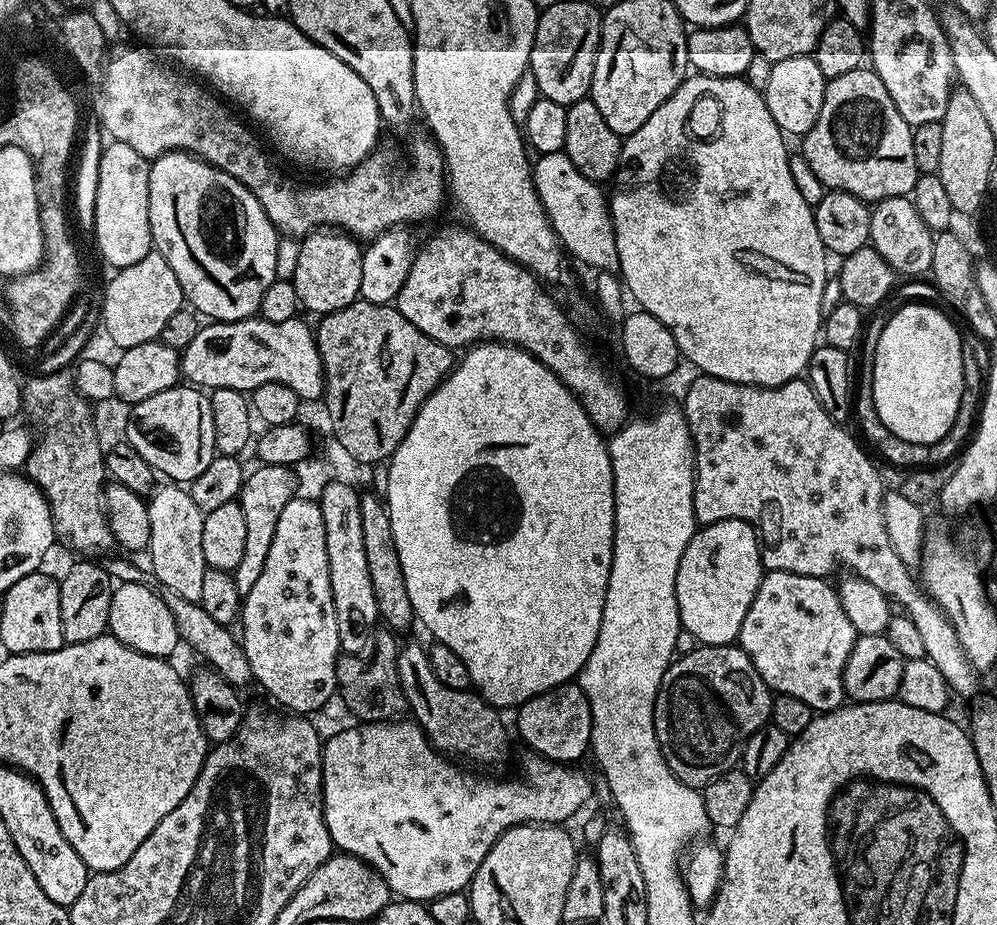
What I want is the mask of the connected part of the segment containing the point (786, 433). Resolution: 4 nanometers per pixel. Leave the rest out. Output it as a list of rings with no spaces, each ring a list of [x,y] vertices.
[[[697,375],[697,380],[688,388],[688,393],[684,396],[684,404],[682,403],[682,411],[684,417],[688,419],[688,429],[692,431],[692,446],[694,449],[694,471],[696,474],[696,485],[694,486],[694,514],[696,515],[697,525],[703,526],[713,524],[714,522],[722,522],[723,520],[744,520],[747,524],[752,525],[756,529],[759,539],[762,541],[762,559],[765,569],[769,572],[793,572],[794,574],[802,574],[803,576],[823,576],[831,577],[831,572],[835,570],[836,564],[845,564],[847,571],[854,576],[866,578],[866,582],[871,582],[874,586],[878,586],[878,590],[882,590],[882,594],[886,594],[889,601],[893,605],[901,604],[903,615],[909,616],[914,622],[914,626],[918,629],[918,634],[922,638],[922,646],[926,656],[938,668],[949,689],[953,693],[965,692],[966,695],[972,696],[980,688],[981,673],[970,662],[970,658],[966,654],[966,650],[962,646],[962,642],[958,642],[958,634],[954,630],[954,626],[949,622],[948,616],[938,607],[923,587],[918,583],[917,577],[910,573],[909,565],[902,562],[902,558],[898,558],[898,554],[894,550],[894,546],[890,542],[890,534],[886,530],[886,518],[884,517],[884,498],[886,495],[886,487],[884,488],[884,480],[880,477],[878,469],[872,465],[873,457],[860,449],[861,441],[851,436],[844,429],[843,423],[832,419],[830,413],[822,406],[822,402],[816,397],[816,393],[812,391],[811,384],[807,379],[797,378],[788,384],[783,384],[777,388],[757,388],[754,384],[735,384],[729,380],[719,380],[713,376]]]

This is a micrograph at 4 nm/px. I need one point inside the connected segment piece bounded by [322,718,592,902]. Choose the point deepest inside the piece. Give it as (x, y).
(391, 799)

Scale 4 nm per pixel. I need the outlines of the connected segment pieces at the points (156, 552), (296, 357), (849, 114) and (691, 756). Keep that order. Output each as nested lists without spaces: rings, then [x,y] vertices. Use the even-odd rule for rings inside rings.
[[[175,482],[162,484],[151,493],[147,501],[150,514],[150,542],[147,551],[152,552],[150,571],[159,583],[172,587],[176,593],[182,594],[182,598],[199,602],[202,598],[202,574],[206,567],[202,554],[205,513],[194,502],[187,487]]]
[[[249,318],[205,323],[200,332],[194,334],[194,342],[180,352],[183,379],[204,390],[233,388],[245,394],[266,382],[282,382],[282,386],[290,386],[301,401],[319,401],[324,394],[324,367],[313,329],[307,328],[302,320],[266,322]]]
[[[861,66],[825,83],[822,110],[818,122],[802,138],[802,153],[828,190],[854,194],[865,202],[911,197],[922,175],[914,162],[912,129],[898,114],[882,78],[871,67]]]
[[[735,643],[706,644],[673,659],[662,678],[654,706],[654,730],[670,770],[684,784],[703,789],[714,778],[733,771],[741,763],[746,742],[772,718],[774,693],[754,670],[754,662]]]

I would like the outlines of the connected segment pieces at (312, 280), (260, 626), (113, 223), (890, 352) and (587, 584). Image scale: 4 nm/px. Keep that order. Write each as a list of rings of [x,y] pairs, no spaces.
[[[325,226],[309,232],[299,243],[298,266],[291,281],[294,290],[298,290],[301,309],[322,317],[354,303],[362,286],[361,241],[335,226]]]
[[[297,498],[286,502],[282,518],[278,518],[278,530],[274,530],[274,542],[270,542],[270,554],[266,554],[266,566],[262,566],[258,582],[254,582],[254,590],[243,597],[239,623],[244,624],[242,643],[253,681],[257,685],[260,683],[281,704],[281,709],[292,714],[313,714],[319,708],[326,707],[331,696],[337,695],[336,663],[342,653],[338,642],[334,594],[330,590],[326,526],[315,499]]]
[[[112,140],[103,145],[103,152],[101,154],[101,162],[98,163],[98,186],[97,186],[97,202],[94,206],[93,222],[94,235],[96,234],[96,248],[100,251],[100,256],[108,264],[113,264],[113,269],[119,270],[126,266],[134,266],[134,262],[142,262],[142,258],[146,258],[148,252],[153,251],[154,245],[152,243],[152,231],[150,230],[150,174],[148,169],[150,167],[149,161],[142,154],[138,154],[138,150],[133,150],[130,146],[126,146],[126,142],[118,142]]]
[[[908,304],[900,308],[884,324],[876,340],[876,353],[872,356],[872,385],[870,391],[878,418],[891,432],[908,444],[933,444],[950,430],[960,409],[964,393],[964,362],[966,351],[960,345],[960,332],[939,312],[928,304]]]
[[[481,342],[469,347],[461,356],[464,357],[461,360],[459,357],[458,363],[450,373],[450,378],[445,380],[443,385],[437,388],[435,393],[429,396],[425,404],[421,406],[418,419],[412,423],[411,433],[406,438],[402,438],[398,450],[387,461],[388,496],[386,495],[386,503],[390,514],[390,526],[394,530],[394,542],[398,546],[398,558],[402,562],[402,574],[406,574],[406,590],[410,590],[412,611],[418,617],[419,623],[421,620],[424,623],[425,630],[430,635],[436,636],[432,637],[435,643],[450,646],[450,650],[454,650],[454,654],[458,654],[458,658],[462,658],[462,662],[466,662],[466,670],[470,670],[472,688],[477,693],[482,694],[484,699],[495,705],[497,709],[512,708],[511,710],[516,710],[527,700],[542,694],[546,690],[575,681],[579,677],[582,666],[586,666],[586,662],[598,642],[598,630],[602,626],[602,610],[606,602],[606,590],[608,589],[608,579],[612,569],[614,510],[616,509],[616,503],[614,502],[614,474],[612,473],[612,463],[610,462],[610,454],[608,453],[605,437],[586,414],[586,410],[580,404],[580,399],[562,383],[558,378],[558,374],[554,374],[554,370],[547,368],[542,361],[534,358],[530,353],[525,352],[524,349],[503,342]]]

